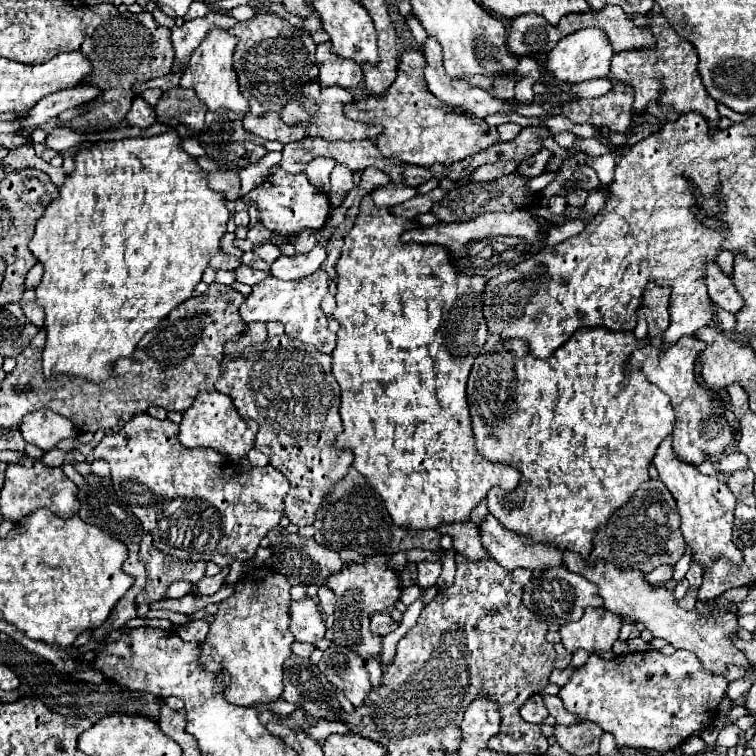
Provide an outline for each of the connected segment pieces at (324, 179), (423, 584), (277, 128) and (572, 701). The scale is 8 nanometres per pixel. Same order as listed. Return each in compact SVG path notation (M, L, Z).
M318 157L318 159L312 159L308 165L306 165L306 175L308 175L308 181L320 189L322 193L328 193L330 189L330 173L334 169L336 161L334 159L328 159L328 157Z
M420 563L418 565L418 587L428 589L436 585L436 579L440 575L440 565L438 563Z
M244 115L244 129L248 133L254 133L262 139L268 141L280 141L282 145L292 143L292 141L302 141L306 137L306 131L302 125L288 127L280 115Z
M660 651L628 653L612 661L604 661L602 657L592 653L586 665L576 669L570 681L560 689L560 699L564 701L564 707L570 713L576 713L580 719L594 721L604 731L610 731L618 747L656 749L660 753L666 753L678 749L684 739L688 739L696 731L704 731L714 721L726 687L726 677L708 673L708 669L704 669L696 655L690 651L676 651L674 655L664 655Z

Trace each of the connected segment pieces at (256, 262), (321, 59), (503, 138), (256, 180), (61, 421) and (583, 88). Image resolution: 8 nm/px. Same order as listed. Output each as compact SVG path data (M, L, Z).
M248 251L248 253L244 253L244 255L242 255L242 263L244 263L244 265L248 265L248 267L252 267L252 269L270 271L270 263L262 261L262 259L260 259L256 253L252 253L252 251Z
M318 45L316 65L320 69L318 83L322 89L326 89L330 85L350 89L362 81L362 67L344 57L336 57L332 53L330 45Z
M506 123L497 127L499 132L500 142L512 141L518 133L521 131L522 127L514 123Z
M269 152L258 163L248 165L246 169L239 171L241 178L240 194L244 195L260 186L269 175L269 169L274 165L278 165L280 161L281 152Z
M36 411L24 417L20 423L20 433L26 443L40 447L42 451L52 449L62 439L76 439L78 431L70 419L54 411Z
M596 79L596 81L580 83L580 85L570 85L570 93L576 93L576 97L590 99L590 97L604 95L610 87L612 87L612 81L610 79Z

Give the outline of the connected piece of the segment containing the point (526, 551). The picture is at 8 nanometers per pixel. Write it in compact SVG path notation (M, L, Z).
M492 515L480 527L482 545L492 555L496 563L500 563L506 571L514 569L554 569L562 567L562 549L548 549L548 545L528 545L528 541L520 541L512 537L508 529L504 529Z

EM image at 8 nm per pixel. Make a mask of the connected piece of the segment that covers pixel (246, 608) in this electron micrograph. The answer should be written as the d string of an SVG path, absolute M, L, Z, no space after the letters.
M266 567L254 569L254 571L244 571L244 575L236 583L236 593L220 603L220 609L216 613L216 621L210 625L206 643L202 645L202 657L200 663L216 673L222 675L222 671L230 673L230 685L224 687L224 697L236 705L258 705L258 703L270 703L278 701L282 691L284 691L284 671L282 665L286 659L292 657L292 643L294 635L290 633L290 589L292 585L288 583L286 577L282 577L276 571L270 571Z

